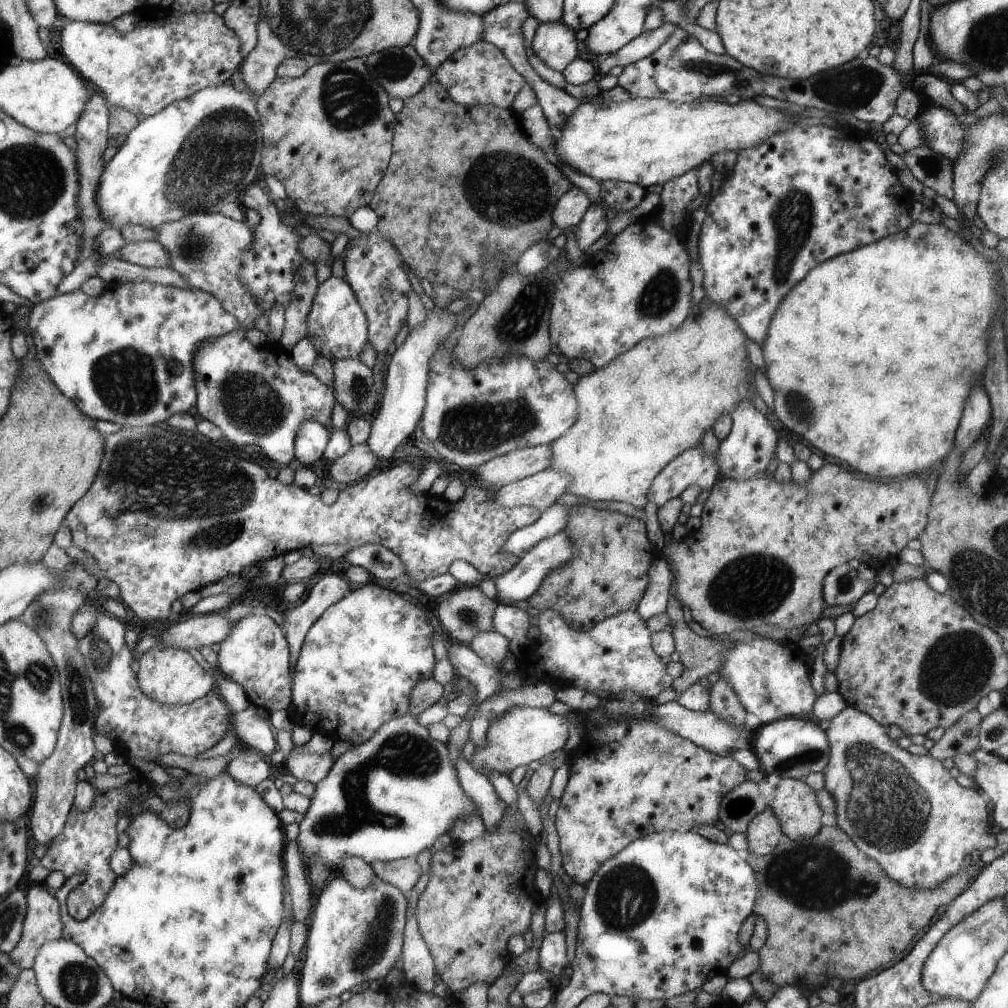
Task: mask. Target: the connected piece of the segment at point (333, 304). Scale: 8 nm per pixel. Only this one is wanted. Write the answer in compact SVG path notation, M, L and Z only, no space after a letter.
M331 276L320 283L307 316L307 336L319 355L329 361L355 359L369 342L369 319L353 287L341 277Z

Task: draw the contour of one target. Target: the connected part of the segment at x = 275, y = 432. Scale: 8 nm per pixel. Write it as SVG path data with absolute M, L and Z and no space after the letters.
M240 330L224 333L222 336L208 337L198 344L193 358L193 369L197 383L197 405L194 411L199 412L206 420L221 427L223 434L236 446L261 446L272 460L294 465L293 483L306 489L319 486L318 478L310 468L295 464L296 442L299 427L306 421L316 421L325 427L331 426L331 418L335 403L336 391L333 387L320 382L314 373L300 370L294 363L291 353L284 350L279 342L266 342L254 347Z

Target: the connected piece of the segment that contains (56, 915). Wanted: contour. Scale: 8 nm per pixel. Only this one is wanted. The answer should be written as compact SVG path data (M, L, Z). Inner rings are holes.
M36 883L29 890L29 913L24 936L10 956L23 971L34 969L44 946L64 936L65 920L60 899L47 884Z

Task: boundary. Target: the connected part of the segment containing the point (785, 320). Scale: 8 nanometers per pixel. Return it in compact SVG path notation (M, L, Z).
M914 222L908 230L824 261L783 299L768 328L767 340L762 345L766 374L775 398L772 412L790 430L800 434L824 454L848 462L854 470L870 476L888 478L902 474L916 475L916 472L940 464L954 444L954 432L961 424L966 398L974 386L982 384L982 372L988 364L988 328L996 316L996 308L1004 306L1004 298L998 298L999 272L998 262L989 261L977 253L968 241L942 223Z

